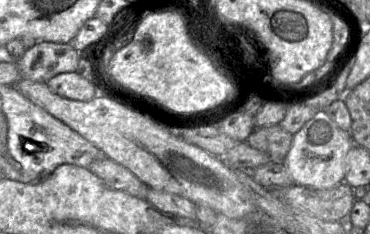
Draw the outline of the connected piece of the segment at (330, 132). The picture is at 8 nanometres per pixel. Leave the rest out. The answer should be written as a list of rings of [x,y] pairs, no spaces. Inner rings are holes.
[[[321,109],[293,135],[291,147],[283,162],[295,184],[331,189],[344,182],[347,155],[353,145],[350,132],[341,129]]]

